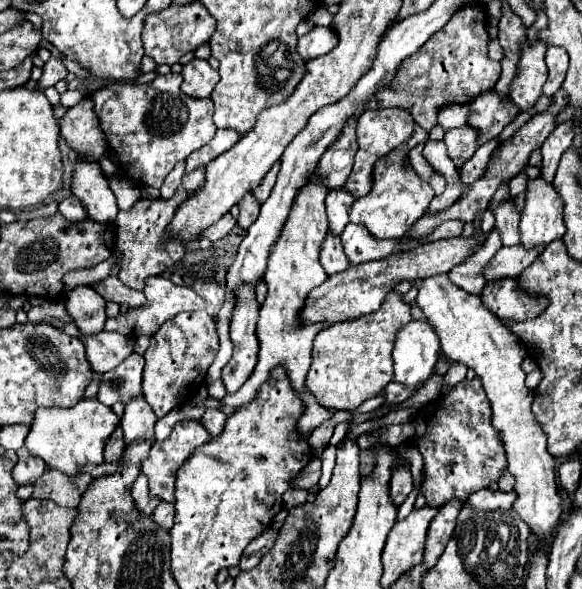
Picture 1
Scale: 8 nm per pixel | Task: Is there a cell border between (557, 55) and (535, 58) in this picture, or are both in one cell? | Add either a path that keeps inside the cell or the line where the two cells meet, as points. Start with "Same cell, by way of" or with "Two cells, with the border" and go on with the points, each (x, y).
Two cells, with the border (544, 94), (543, 85), (545, 85), (548, 79), (548, 67), (545, 63), (545, 55), (548, 46)

